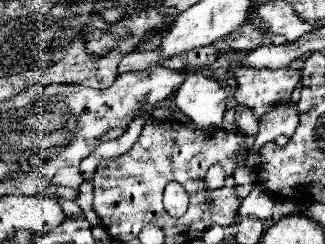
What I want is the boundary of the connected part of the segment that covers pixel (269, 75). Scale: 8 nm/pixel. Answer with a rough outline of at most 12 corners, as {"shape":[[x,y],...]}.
{"shape":[[233,66],[237,104],[257,120],[289,100],[301,80],[291,68]]}

